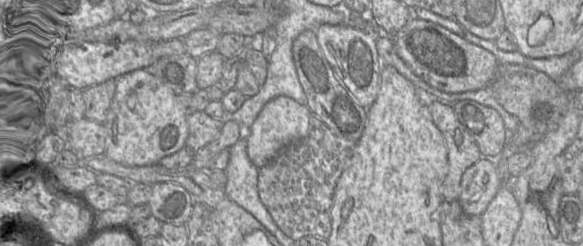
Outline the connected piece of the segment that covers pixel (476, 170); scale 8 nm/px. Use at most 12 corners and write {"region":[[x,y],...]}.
{"region":[[481,156],[462,175],[463,211],[481,216],[499,188],[496,160]]}

